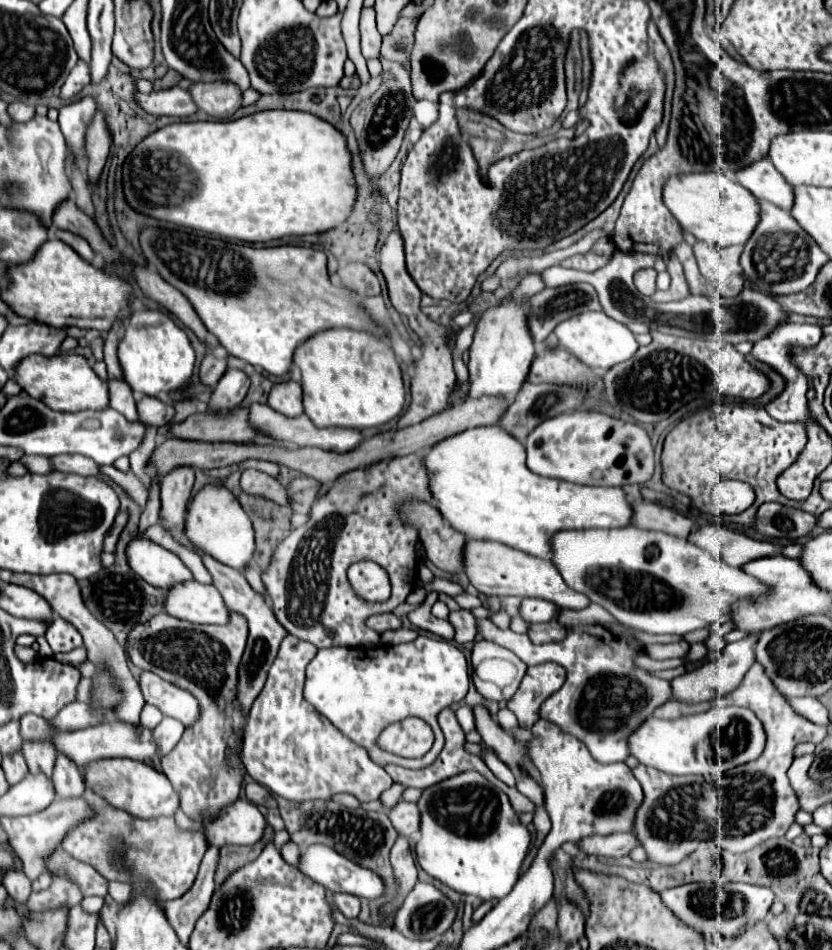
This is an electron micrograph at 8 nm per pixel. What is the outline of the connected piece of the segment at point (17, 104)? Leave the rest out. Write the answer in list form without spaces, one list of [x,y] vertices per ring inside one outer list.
[[[13,101],[8,105],[8,114],[14,121],[23,123],[27,119],[31,119],[35,115],[35,107],[29,105],[29,103],[21,103],[21,101]]]

